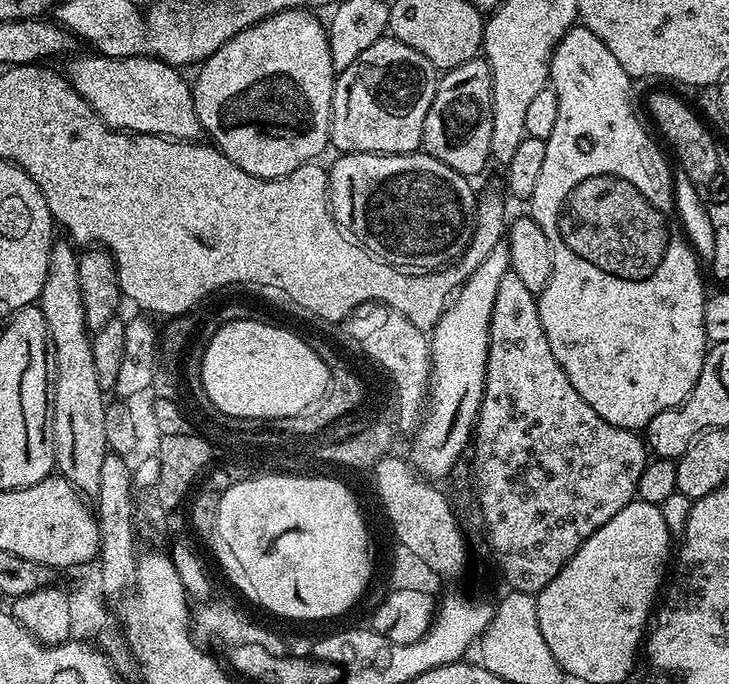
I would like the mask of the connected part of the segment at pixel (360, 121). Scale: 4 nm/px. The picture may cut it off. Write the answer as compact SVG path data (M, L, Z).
M391 38L374 42L337 75L332 95L331 147L340 154L383 152L395 156L417 151L437 79L437 69L418 50Z

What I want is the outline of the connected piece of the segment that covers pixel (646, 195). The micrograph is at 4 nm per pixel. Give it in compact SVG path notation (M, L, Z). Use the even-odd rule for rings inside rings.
M574 26L560 39L552 55L550 86L558 94L558 118L554 121L554 130L546 140L546 163L538 177L538 186L534 186L534 194L530 201L530 215L542 226L552 251L552 273L550 282L546 282L546 290L538 294L538 314L542 318L542 330L546 334L546 342L550 342L550 350L554 350L554 358L566 370L566 378L582 394L584 401L596 411L603 420L616 428L633 430L647 429L648 424L662 410L679 408L685 398L694 390L694 382L698 382L698 374L702 374L702 362L706 358L710 341L704 325L704 280L700 277L702 264L697 259L695 250L688 243L683 226L676 212L676 200L673 192L673 169L668 169L660 148L648 137L646 129L640 125L636 117L636 108L632 105L633 81L618 66L618 58L606 50L602 38L589 28Z

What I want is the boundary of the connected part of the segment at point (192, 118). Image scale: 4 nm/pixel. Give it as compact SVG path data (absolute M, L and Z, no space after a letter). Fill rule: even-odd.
M80 56L77 60L67 61L66 75L72 88L86 98L86 102L100 115L102 123L110 128L139 134L142 136L166 136L169 140L196 142L201 139L202 129L198 110L194 110L192 84L184 81L184 72L173 68L165 60L156 60L153 56L127 56L114 58L113 56Z

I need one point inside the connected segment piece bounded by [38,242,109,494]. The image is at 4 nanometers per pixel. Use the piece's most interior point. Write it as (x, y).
(80, 443)

